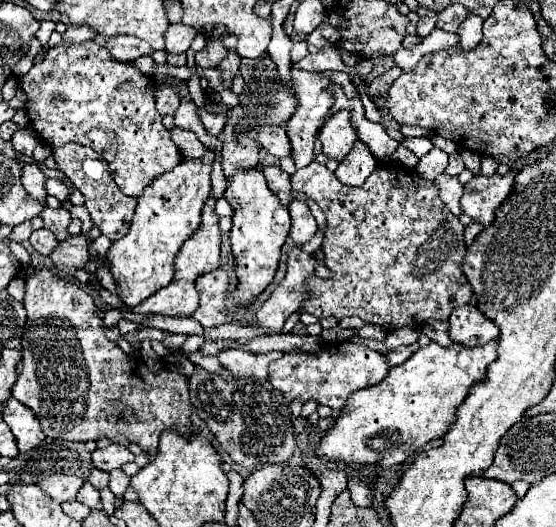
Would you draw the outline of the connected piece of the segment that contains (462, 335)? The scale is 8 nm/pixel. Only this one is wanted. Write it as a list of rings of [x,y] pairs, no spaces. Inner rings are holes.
[[[466,303],[462,307],[454,307],[448,323],[450,323],[450,337],[456,343],[484,345],[490,339],[498,337],[498,325],[492,319],[488,319],[472,303]],[[472,337],[478,337],[478,339],[472,339]]]

